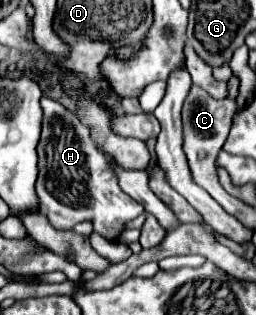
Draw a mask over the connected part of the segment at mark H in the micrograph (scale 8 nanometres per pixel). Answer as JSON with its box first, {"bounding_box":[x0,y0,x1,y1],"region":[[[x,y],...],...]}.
{"bounding_box":[36,97,142,241],"region":[[[42,97],[40,105],[44,115],[38,143],[40,175],[36,181],[36,195],[46,209],[50,223],[58,229],[72,229],[76,223],[90,221],[96,233],[116,241],[124,229],[124,223],[138,217],[138,209],[142,209],[142,205],[120,189],[108,157],[96,149],[90,139],[90,131],[72,111],[50,97]]]}

